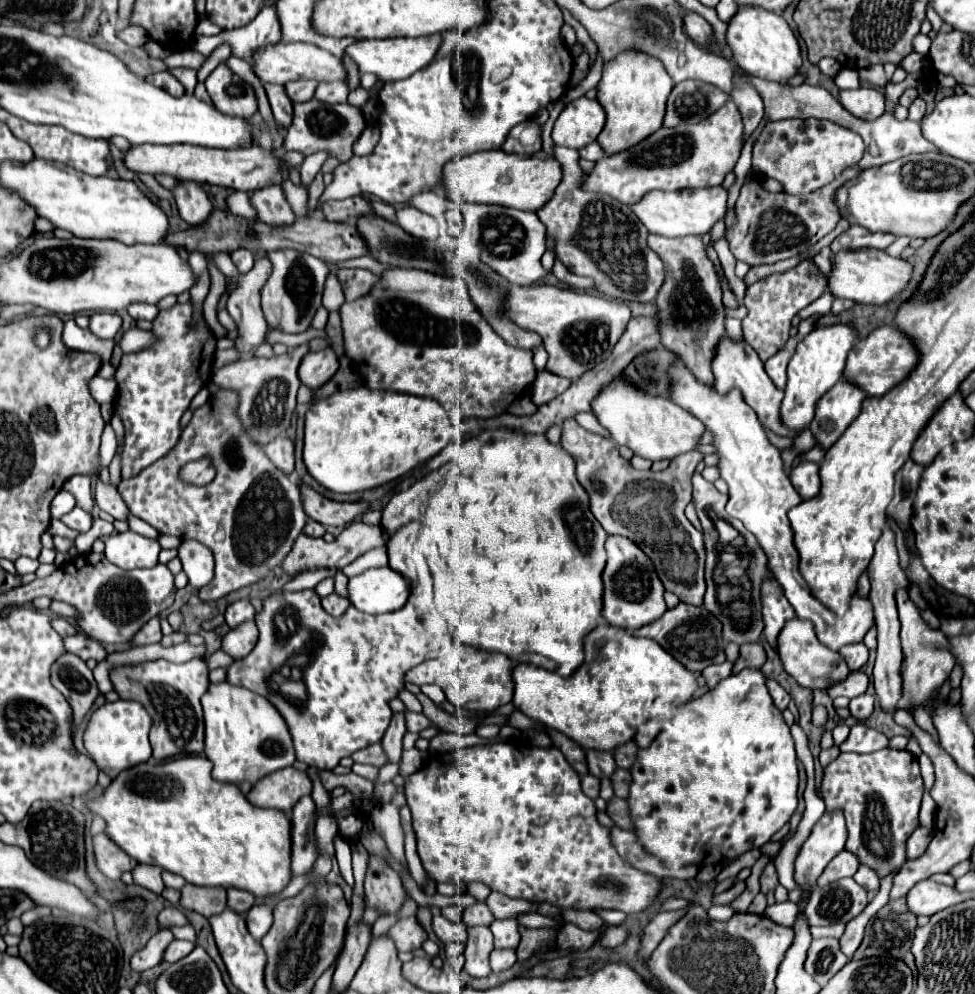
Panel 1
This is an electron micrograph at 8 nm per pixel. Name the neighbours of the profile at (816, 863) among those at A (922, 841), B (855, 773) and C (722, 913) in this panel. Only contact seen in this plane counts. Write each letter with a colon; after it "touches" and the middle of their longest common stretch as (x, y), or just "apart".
A: apart
B: touches (845, 823)
C: apart

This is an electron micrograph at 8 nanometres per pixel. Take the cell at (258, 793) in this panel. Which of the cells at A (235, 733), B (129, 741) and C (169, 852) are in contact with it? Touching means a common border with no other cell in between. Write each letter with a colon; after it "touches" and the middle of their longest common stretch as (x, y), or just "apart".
A: touches (270, 772)
B: apart
C: touches (265, 807)

